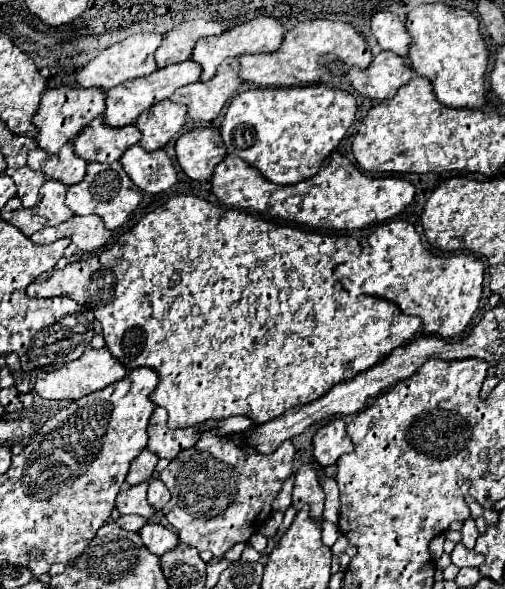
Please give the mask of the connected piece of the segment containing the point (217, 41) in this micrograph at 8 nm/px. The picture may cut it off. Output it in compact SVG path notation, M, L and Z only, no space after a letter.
M259 16L259 18L253 18L251 22L245 22L245 24L239 24L227 32L223 32L221 36L207 36L207 38L201 38L197 44L195 44L195 50L193 50L193 56L191 60L195 60L197 64L201 64L203 68L203 74L201 74L201 82L207 82L211 76L215 76L217 72L217 66L227 60L227 58L235 58L235 56L243 56L243 54L259 54L259 52L275 52L281 42L285 38L285 30L283 30L283 24L273 18L273 16Z

